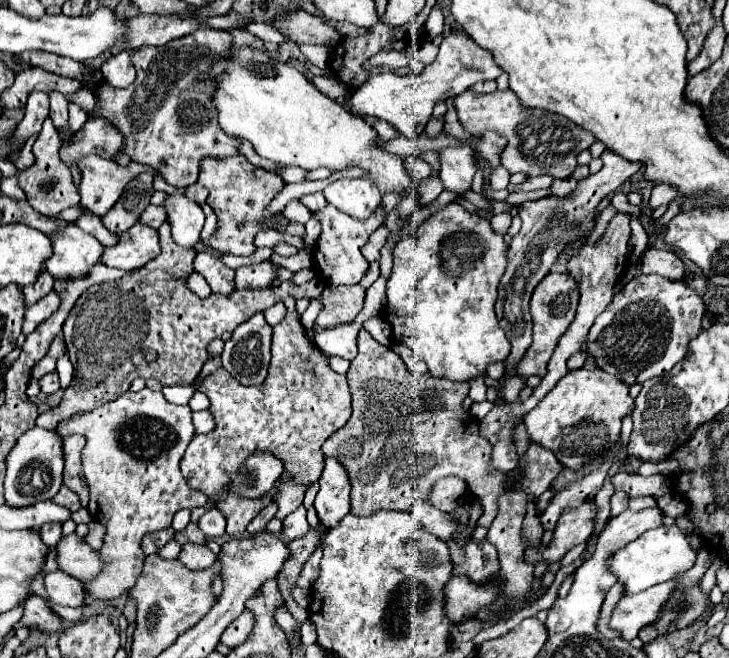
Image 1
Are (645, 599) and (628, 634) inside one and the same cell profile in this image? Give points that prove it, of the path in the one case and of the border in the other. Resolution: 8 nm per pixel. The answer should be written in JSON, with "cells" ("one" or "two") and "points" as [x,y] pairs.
{"cells":"one","points":[[635,616]]}

